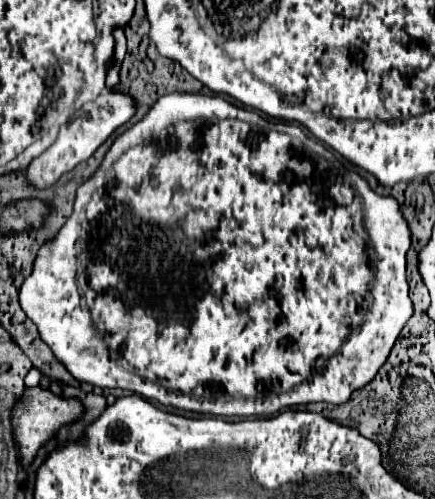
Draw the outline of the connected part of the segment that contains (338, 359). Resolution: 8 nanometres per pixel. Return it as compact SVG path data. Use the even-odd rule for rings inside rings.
M172 93L172 95L166 95L166 97L162 97L160 101L156 101L154 109L150 109L150 113L148 113L140 123L136 123L134 127L130 127L126 133L122 133L122 135L118 137L118 139L128 139L128 149L126 149L126 153L122 153L122 157L120 157L118 161L114 161L114 169L102 169L102 171L98 171L98 173L96 173L98 181L94 179L94 183L92 183L92 179L88 179L88 181L78 189L72 217L70 217L68 223L60 229L58 237L56 237L52 243L46 243L46 245L40 249L40 253L38 253L38 257L36 257L36 261L34 261L34 271L32 271L32 275L26 277L26 281L24 281L22 287L20 287L20 305L22 305L24 313L34 321L34 325L36 325L38 331L40 331L42 341L52 349L52 353L56 355L56 359L62 361L64 367L66 367L78 381L86 381L86 383L92 383L92 385L96 385L96 387L120 387L120 389L128 389L128 391L138 393L138 395L146 397L146 399L150 399L150 401L158 401L158 403L162 403L162 405L172 405L172 407L184 409L184 411L212 413L212 415L274 415L274 413L278 413L280 409L290 407L290 405L296 405L296 403L312 403L312 401L324 401L324 403L332 403L332 405L346 403L346 401L350 399L350 395L352 395L354 389L360 389L360 387L364 387L368 381L374 379L374 375L378 373L378 369L380 369L382 363L386 361L386 357L388 357L388 353L390 353L390 349L392 349L396 337L400 335L404 323L406 323L406 321L412 317L412 313L414 313L412 301L410 301L410 297L408 297L408 283L406 283L406 251L408 251L408 247L410 247L410 229L408 229L408 225L406 225L406 221L404 221L404 217L402 217L402 213L398 213L398 203L394 201L394 197L380 197L380 195L376 195L376 193L370 189L368 182L360 176L357 176L357 185L352 185L352 183L348 181L348 177L346 177L344 165L336 159L336 155L334 155L330 149L326 149L324 145L320 145L318 141L306 137L300 127L278 121L278 123L274 123L274 125L278 125L278 129L258 129L258 123L260 123L260 121L262 121L262 119L260 119L256 113L246 111L246 109L240 109L240 107L232 105L230 101L218 97L218 95L212 95L212 97L202 95L202 93ZM84 209L86 209L86 227L84 227L84 229L86 229L86 231L84 231L84 235L86 235L84 239L86 239L86 241L84 241L84 251L88 253L88 259L86 259L86 287L82 289L82 295L80 295L80 293L78 293L78 285L76 285L76 263L78 263L78 239L80 239L80 235L82 235L82 221L85 220ZM366 233L368 233L368 237L370 237L370 253L372 253L372 255L370 255L370 261L366 254L366 247L368 247L368 237L366 237ZM370 295L374 297L374 301L380 303L380 307L370 307Z

